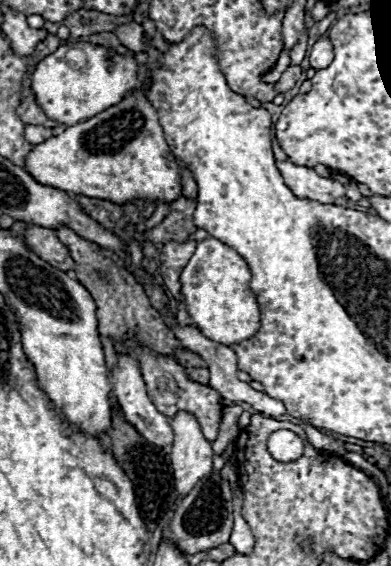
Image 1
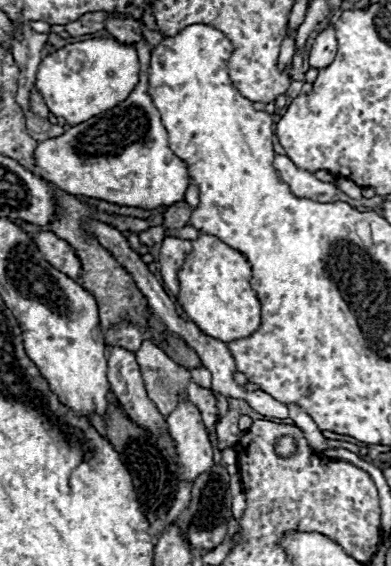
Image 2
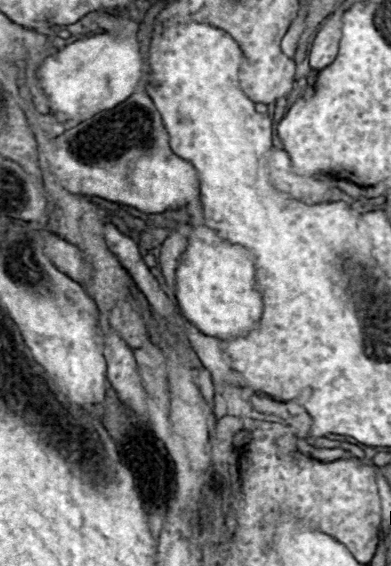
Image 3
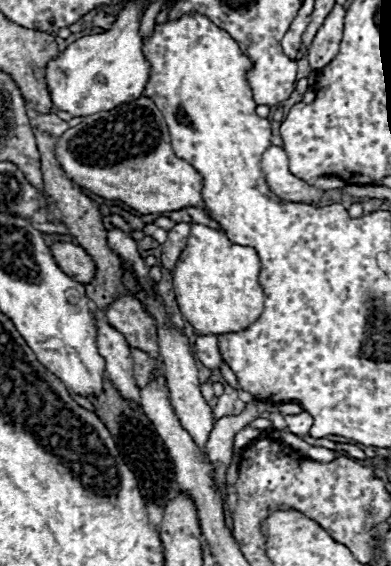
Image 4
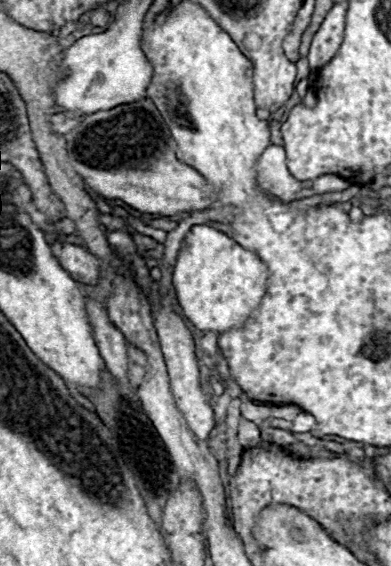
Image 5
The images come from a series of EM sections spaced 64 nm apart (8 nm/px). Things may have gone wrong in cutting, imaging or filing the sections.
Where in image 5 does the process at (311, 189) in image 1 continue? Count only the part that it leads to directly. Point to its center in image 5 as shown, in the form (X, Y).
(272, 175)

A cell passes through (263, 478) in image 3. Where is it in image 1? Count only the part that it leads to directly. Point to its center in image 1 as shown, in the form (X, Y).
(321, 497)

